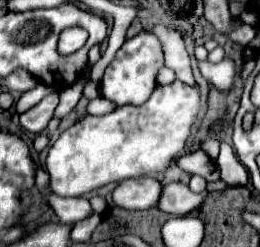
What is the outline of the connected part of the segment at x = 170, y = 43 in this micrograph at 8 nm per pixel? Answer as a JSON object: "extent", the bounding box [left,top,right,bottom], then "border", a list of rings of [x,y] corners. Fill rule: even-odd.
{"extent":[149,23,195,85],"border":[[[157,23],[149,33],[153,33],[159,39],[163,55],[165,55],[165,65],[175,71],[177,79],[183,83],[195,85],[195,79],[191,73],[191,61],[189,61],[189,55],[185,51],[183,35],[177,29],[171,29],[171,27],[161,25],[161,23]]]}

